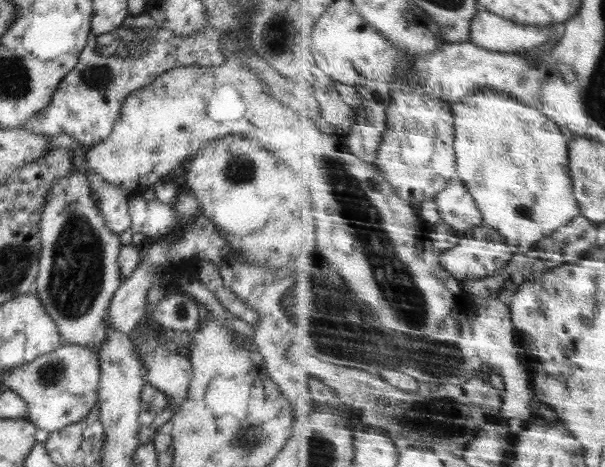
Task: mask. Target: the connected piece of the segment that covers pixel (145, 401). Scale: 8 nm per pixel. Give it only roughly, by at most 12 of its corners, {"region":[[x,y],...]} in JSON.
{"region":[[152,384],[141,391],[140,426],[171,420],[169,399]]}

